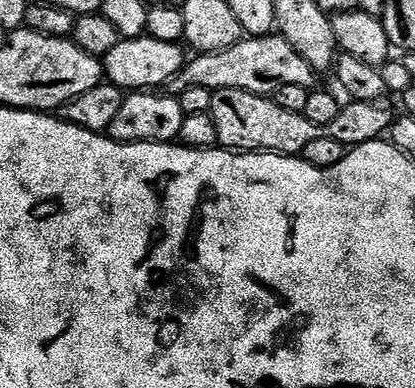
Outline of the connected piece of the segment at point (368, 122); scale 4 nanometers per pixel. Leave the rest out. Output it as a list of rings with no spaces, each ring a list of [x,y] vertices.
[[[222,90],[214,93],[210,117],[216,123],[218,143],[227,151],[276,152],[279,155],[301,155],[308,143],[324,135],[332,137],[347,148],[381,139],[391,128],[394,114],[383,105],[349,101],[336,120],[325,129],[308,122],[303,113],[280,110],[271,97],[254,95],[244,90]]]

